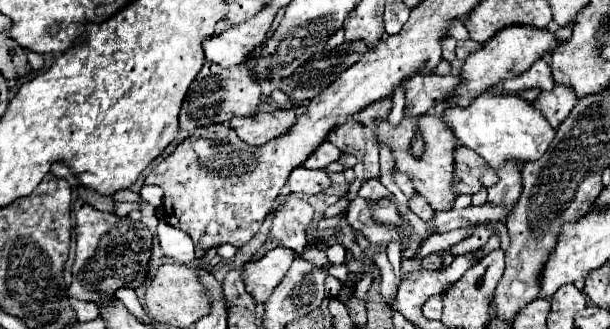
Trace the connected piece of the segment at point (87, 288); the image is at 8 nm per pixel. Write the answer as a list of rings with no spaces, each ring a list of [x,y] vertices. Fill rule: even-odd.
[[[76,201],[76,261],[72,267],[70,297],[90,303],[106,303],[120,287],[136,289],[148,279],[152,233],[142,221],[102,213],[84,201]]]

